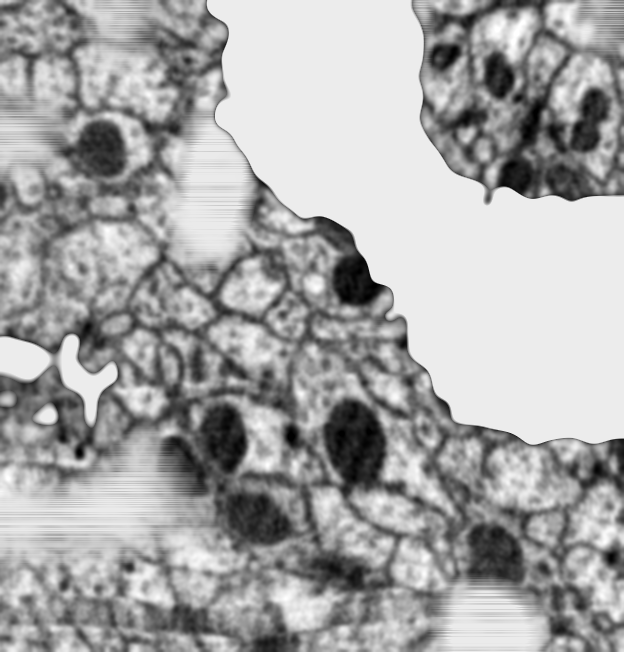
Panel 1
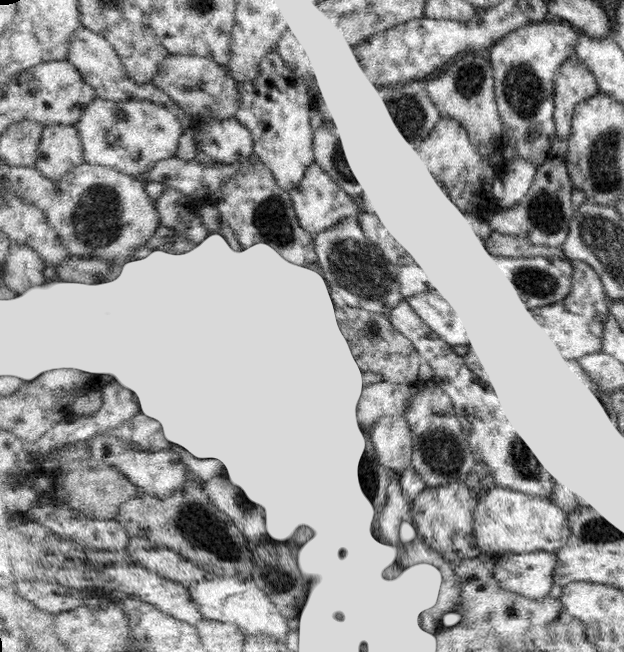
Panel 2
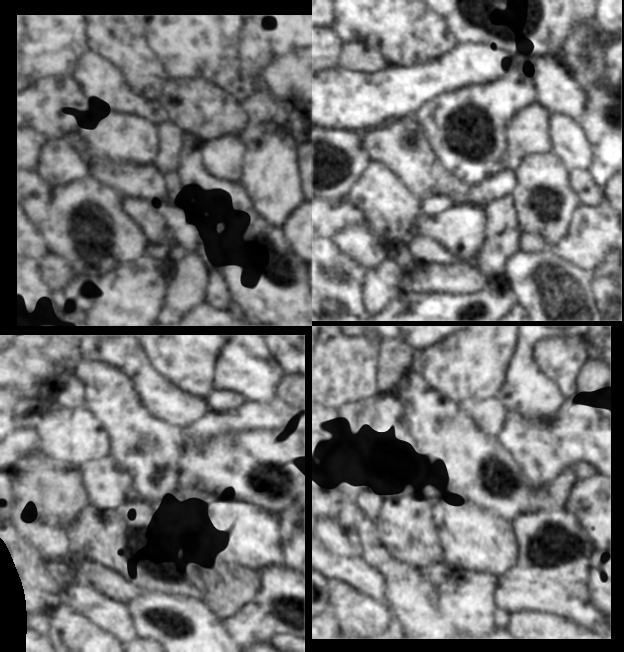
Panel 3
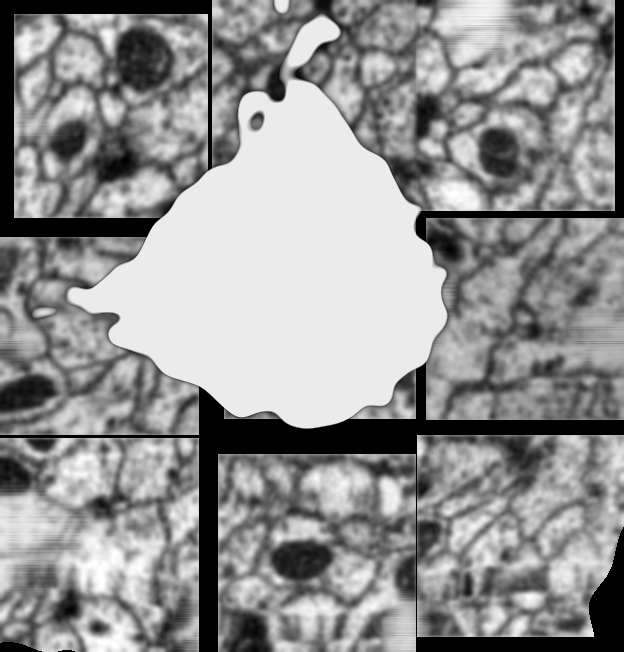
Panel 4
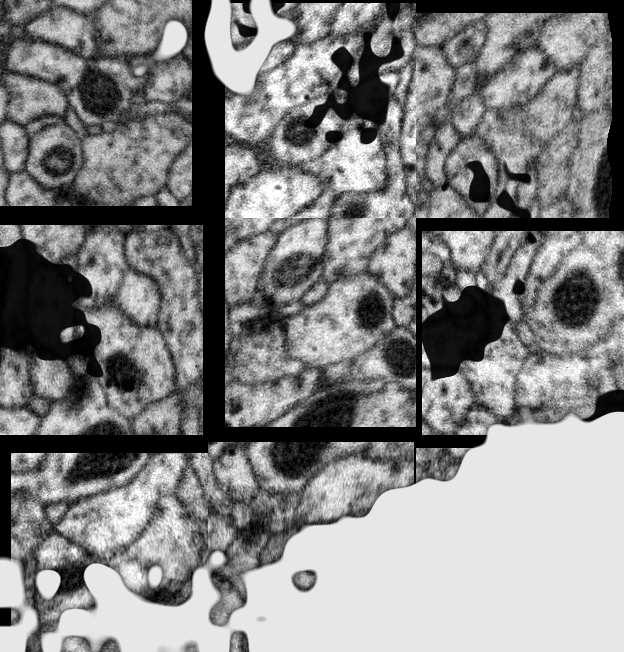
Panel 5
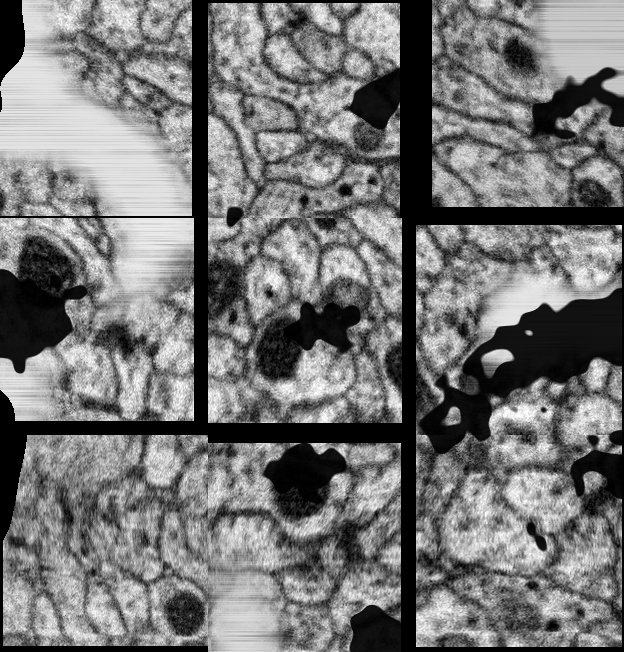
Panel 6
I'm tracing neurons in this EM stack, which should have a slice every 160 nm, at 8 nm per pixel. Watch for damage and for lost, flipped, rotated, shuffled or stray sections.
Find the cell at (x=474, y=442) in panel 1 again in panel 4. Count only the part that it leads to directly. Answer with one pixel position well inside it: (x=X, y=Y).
(x=147, y=462)

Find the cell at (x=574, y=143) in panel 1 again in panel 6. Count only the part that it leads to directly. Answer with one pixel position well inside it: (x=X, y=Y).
(x=600, y=188)

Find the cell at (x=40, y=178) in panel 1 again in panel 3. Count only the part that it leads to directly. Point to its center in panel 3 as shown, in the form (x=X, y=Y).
(x=24, y=281)

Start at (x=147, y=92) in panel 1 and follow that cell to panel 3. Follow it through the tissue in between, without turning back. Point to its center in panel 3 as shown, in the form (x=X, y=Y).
(x=126, y=138)

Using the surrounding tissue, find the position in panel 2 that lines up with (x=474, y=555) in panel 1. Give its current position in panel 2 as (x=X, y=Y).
(x=452, y=606)

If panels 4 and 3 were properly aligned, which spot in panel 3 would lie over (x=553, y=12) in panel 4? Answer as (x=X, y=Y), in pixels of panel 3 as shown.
(x=38, y=96)

